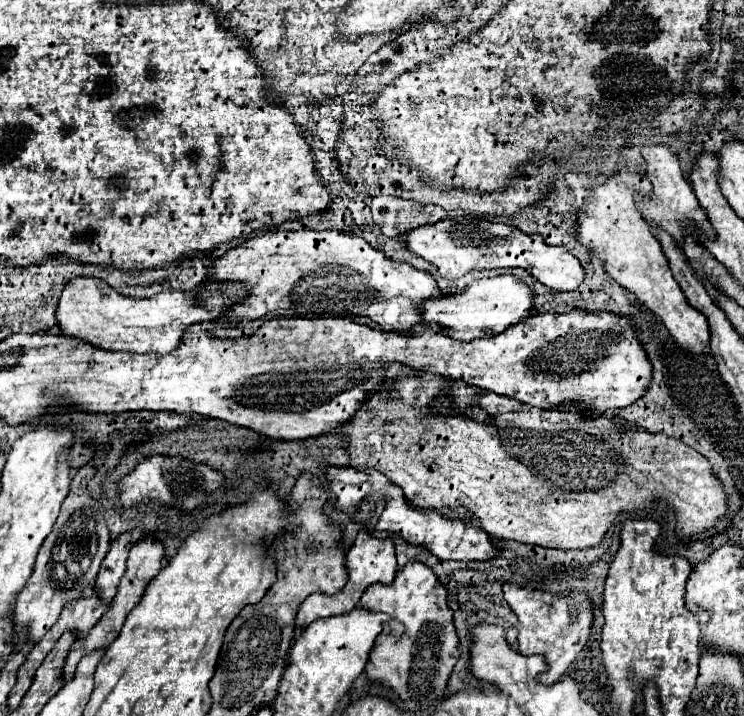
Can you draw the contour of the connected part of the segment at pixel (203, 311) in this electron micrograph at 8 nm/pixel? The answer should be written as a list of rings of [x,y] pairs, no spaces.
[[[82,276],[82,278],[70,280],[64,286],[58,308],[56,308],[56,320],[62,334],[76,336],[102,350],[168,354],[178,346],[182,332],[190,324],[216,320],[224,312],[224,308],[234,304],[238,298],[244,298],[246,294],[248,294],[248,288],[234,282],[234,284],[204,286],[202,288],[204,306],[194,304],[194,292],[182,292],[182,290],[166,290],[166,292],[154,294],[152,298],[134,300],[134,298],[118,294],[100,278]]]

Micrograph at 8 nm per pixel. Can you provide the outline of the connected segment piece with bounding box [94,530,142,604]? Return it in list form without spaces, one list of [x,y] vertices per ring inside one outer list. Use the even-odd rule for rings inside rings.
[[[132,530],[132,532],[126,532],[126,534],[120,534],[112,544],[110,544],[110,550],[102,562],[102,568],[96,576],[96,584],[94,584],[94,590],[96,590],[96,596],[104,602],[104,604],[110,604],[112,598],[116,596],[116,588],[118,588],[118,582],[126,570],[126,558],[128,558],[128,552],[130,548],[142,538],[142,530]]]

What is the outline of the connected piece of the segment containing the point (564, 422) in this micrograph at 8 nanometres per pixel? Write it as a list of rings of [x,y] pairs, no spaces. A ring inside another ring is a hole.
[[[390,364],[384,366],[386,370],[386,380],[382,382],[384,390],[380,394],[374,394],[372,398],[368,398],[360,412],[354,414],[352,420],[340,424],[336,428],[338,434],[344,434],[348,438],[348,458],[350,458],[350,466],[356,470],[366,470],[366,468],[376,468],[378,472],[382,472],[390,482],[394,482],[396,486],[400,486],[404,490],[404,496],[408,498],[410,504],[420,506],[420,508],[438,508],[438,510],[448,510],[446,514],[464,514],[464,510],[468,510],[470,514],[474,514],[476,518],[480,518],[482,528],[492,536],[492,538],[500,538],[500,540],[516,540],[522,544],[536,544],[536,546],[544,546],[544,548],[562,548],[562,550],[584,550],[584,548],[594,548],[600,546],[610,524],[614,522],[614,518],[620,512],[626,510],[638,510],[638,508],[648,508],[656,502],[666,502],[668,506],[674,508],[676,514],[676,534],[680,538],[688,538],[694,534],[700,534],[708,528],[714,528],[720,518],[728,512],[728,496],[724,492],[722,482],[718,482],[718,476],[712,470],[712,464],[694,448],[688,448],[682,442],[676,442],[676,438],[664,436],[664,434],[650,434],[646,430],[640,430],[636,426],[618,426],[614,422],[610,422],[610,418],[606,416],[582,416],[580,412],[564,412],[564,410],[540,410],[540,408],[532,408],[528,404],[522,404],[514,398],[508,396],[500,396],[500,394],[492,394],[486,390],[480,390],[476,386],[466,384],[464,380],[448,380],[444,376],[432,374],[432,372],[422,372],[422,370],[412,370],[408,366],[400,366],[400,364]],[[448,392],[450,396],[450,414],[442,414],[442,412],[434,412],[434,404],[440,398],[440,394]],[[468,408],[482,408],[488,412],[490,420],[488,422],[476,422],[470,416],[466,416]]]

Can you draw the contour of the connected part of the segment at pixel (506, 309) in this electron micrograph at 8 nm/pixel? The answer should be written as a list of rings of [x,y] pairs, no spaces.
[[[506,274],[496,278],[482,278],[472,282],[462,294],[450,294],[430,300],[422,306],[426,322],[436,322],[446,330],[456,330],[458,340],[472,340],[482,334],[500,334],[516,322],[524,322],[534,312],[532,288],[518,276]]]

